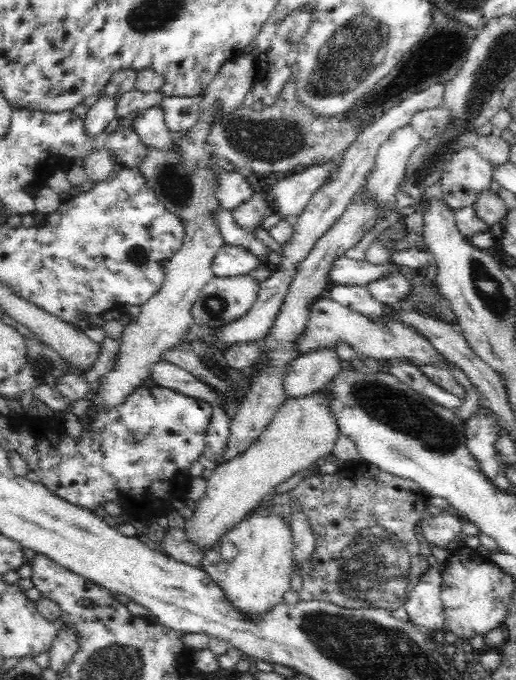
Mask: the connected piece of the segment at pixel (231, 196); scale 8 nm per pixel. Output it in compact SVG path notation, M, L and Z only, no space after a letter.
M234 171L221 174L220 195L225 208L233 211L237 206L252 201L260 193L254 192L246 178L238 171Z

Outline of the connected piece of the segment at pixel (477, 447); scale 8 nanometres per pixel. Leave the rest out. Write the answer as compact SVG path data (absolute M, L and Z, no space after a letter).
M470 417L463 423L464 445L482 463L481 472L494 484L498 466L494 461L494 421L490 417Z

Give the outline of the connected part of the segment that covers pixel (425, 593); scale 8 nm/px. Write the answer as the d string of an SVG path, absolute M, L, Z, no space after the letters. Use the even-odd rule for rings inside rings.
M439 563L435 567L427 566L427 571L404 604L414 622L429 628L432 633L445 631L445 610L441 597L442 569Z

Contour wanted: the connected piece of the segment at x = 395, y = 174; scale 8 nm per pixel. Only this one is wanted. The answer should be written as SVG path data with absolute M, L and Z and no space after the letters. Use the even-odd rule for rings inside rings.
M411 125L396 128L378 151L374 170L370 173L365 188L375 192L381 200L390 202L394 198L394 190L402 178L406 168L406 160L410 152L421 142Z

